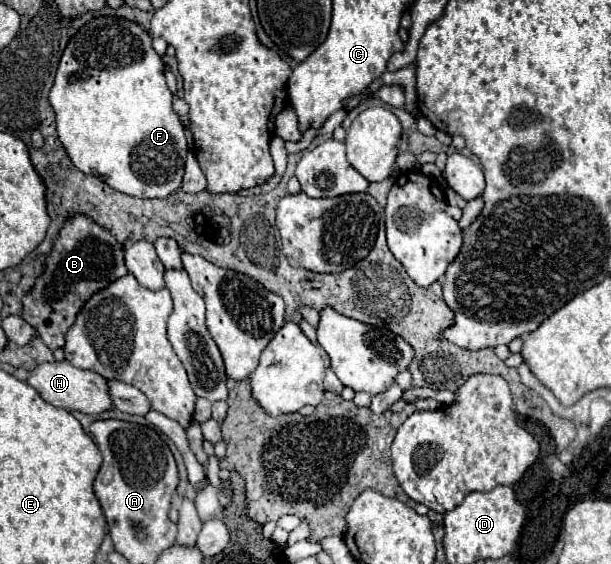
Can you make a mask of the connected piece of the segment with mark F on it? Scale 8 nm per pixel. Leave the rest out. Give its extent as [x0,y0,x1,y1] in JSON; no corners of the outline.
[50,16,188,198]

